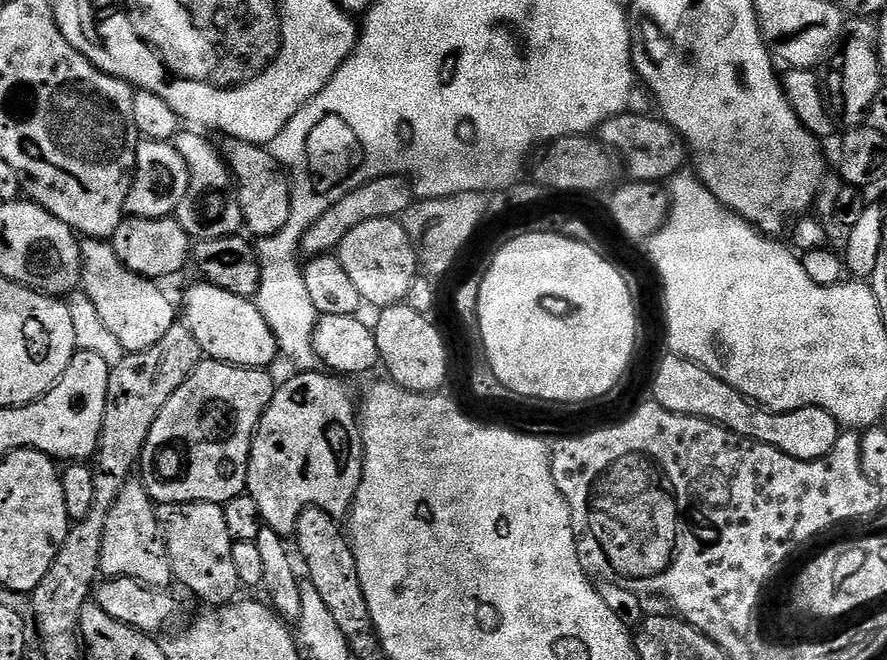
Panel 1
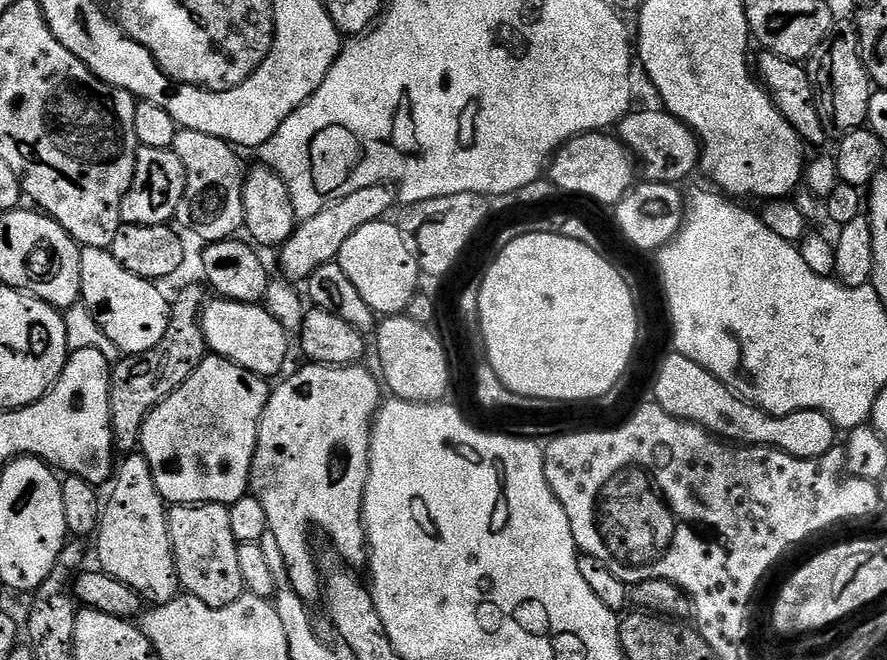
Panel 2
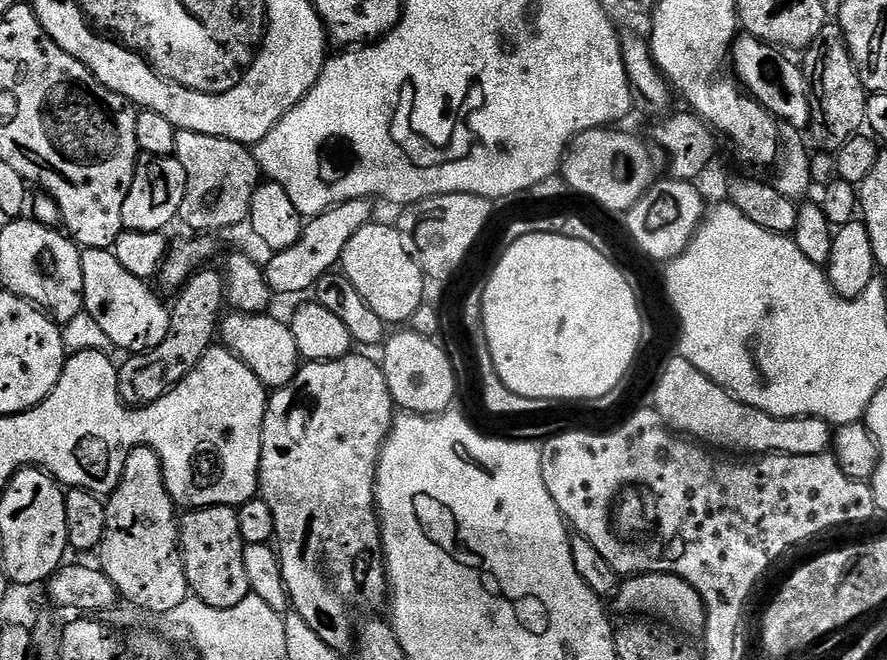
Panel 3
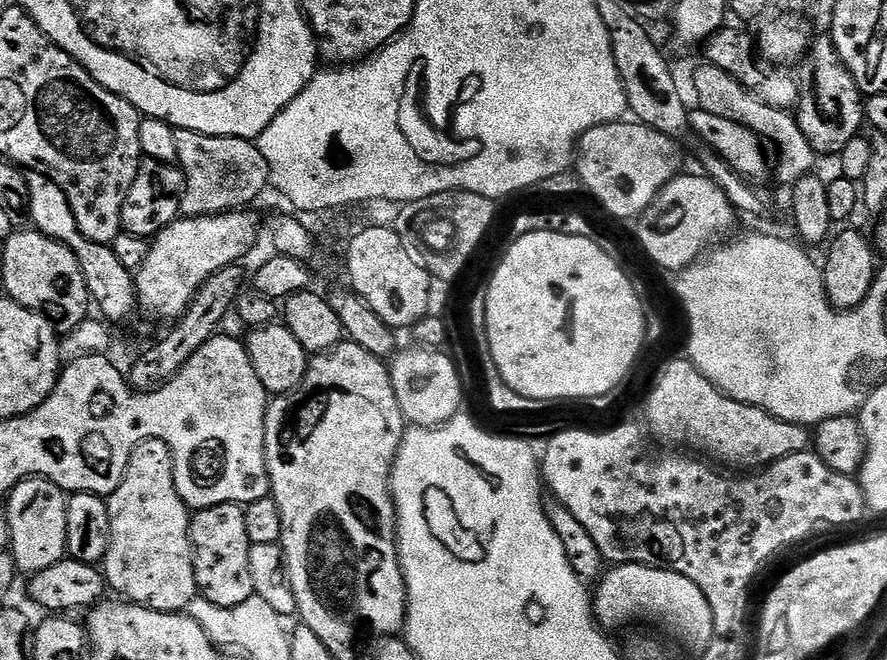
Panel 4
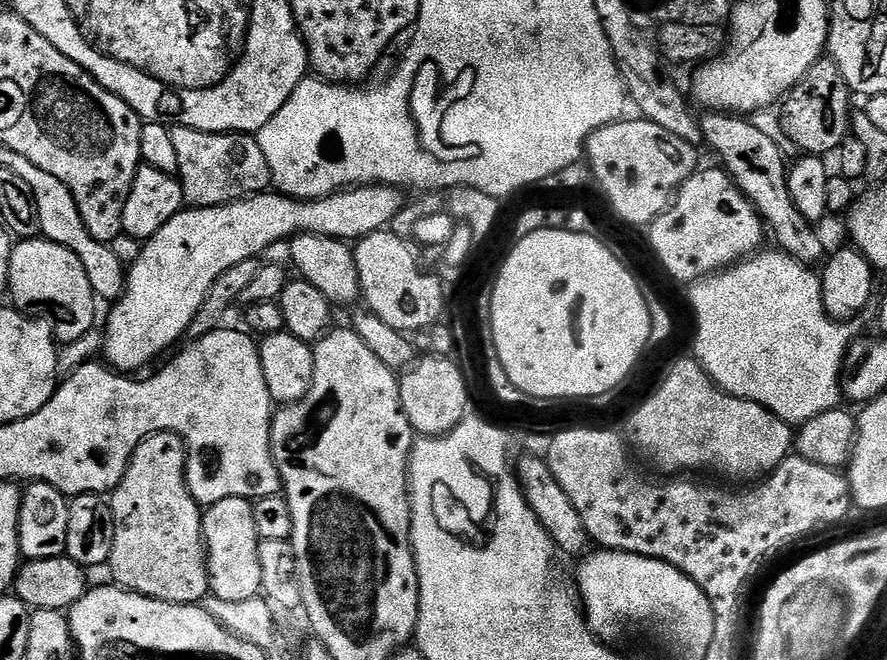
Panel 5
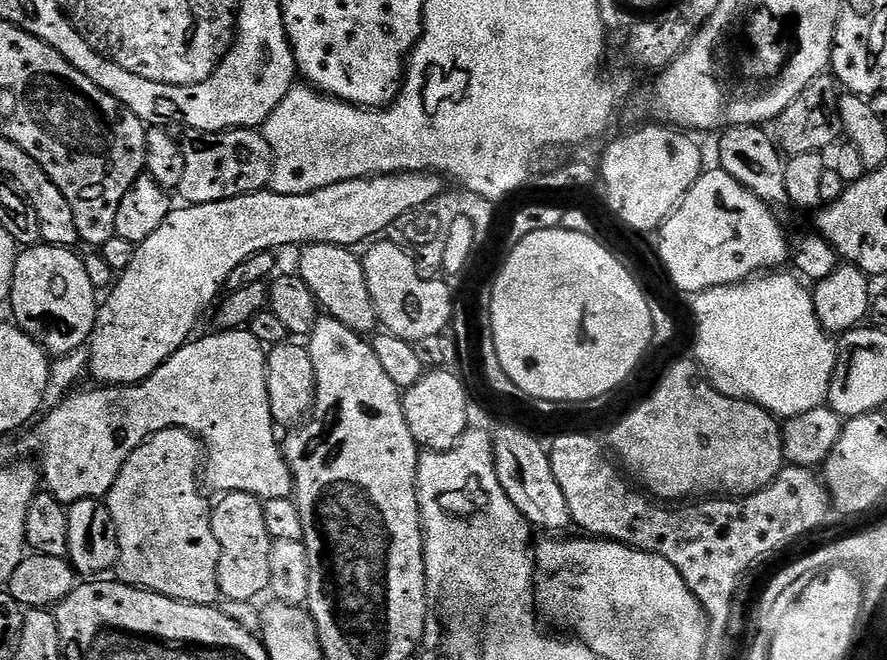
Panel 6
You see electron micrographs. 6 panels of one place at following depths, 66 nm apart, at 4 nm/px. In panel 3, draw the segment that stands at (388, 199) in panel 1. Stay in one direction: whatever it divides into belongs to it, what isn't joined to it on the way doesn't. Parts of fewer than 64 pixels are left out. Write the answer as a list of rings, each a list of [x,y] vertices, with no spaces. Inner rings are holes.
[[[371,199],[351,200],[311,217],[303,225],[300,241],[286,250],[275,253],[271,257],[272,261],[266,264],[264,273],[273,293],[277,297],[296,296],[299,292],[311,293],[318,278],[333,271],[341,263],[346,242],[350,242],[350,238],[354,238],[354,234],[358,234],[362,226],[373,223],[372,204]]]

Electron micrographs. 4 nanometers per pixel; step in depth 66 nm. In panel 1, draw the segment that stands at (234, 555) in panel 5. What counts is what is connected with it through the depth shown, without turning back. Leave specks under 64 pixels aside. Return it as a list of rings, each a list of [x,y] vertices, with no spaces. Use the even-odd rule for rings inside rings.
[[[194,501],[193,504],[162,504],[156,509],[160,519],[160,531],[164,548],[168,552],[168,561],[172,564],[175,583],[189,588],[204,606],[223,606],[233,603],[241,595],[242,585],[238,578],[238,569],[234,566],[233,541],[230,530],[226,527],[226,514],[219,504]]]

